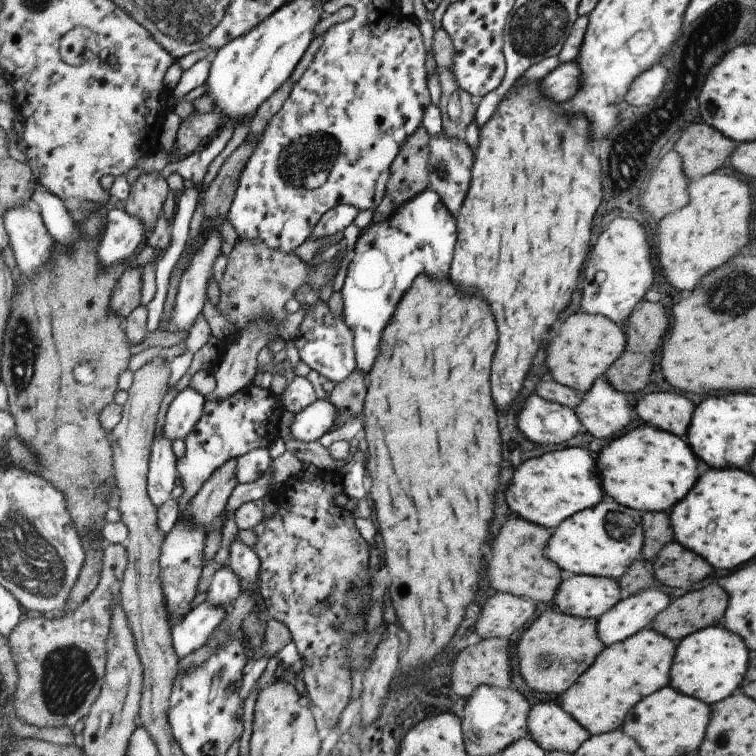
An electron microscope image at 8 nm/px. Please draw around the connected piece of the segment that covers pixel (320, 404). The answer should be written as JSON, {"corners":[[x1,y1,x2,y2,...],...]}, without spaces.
{"corners":[[329,397,317,399,296,415,289,437,302,442,317,441,335,426,339,414]]}

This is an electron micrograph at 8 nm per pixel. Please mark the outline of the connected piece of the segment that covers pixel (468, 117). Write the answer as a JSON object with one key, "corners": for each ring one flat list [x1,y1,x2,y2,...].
{"corners":[[442,70,439,75,441,95,438,106,441,110,443,131,452,137,465,138,465,128,476,118,478,106,473,104,473,95,461,88,454,72]]}

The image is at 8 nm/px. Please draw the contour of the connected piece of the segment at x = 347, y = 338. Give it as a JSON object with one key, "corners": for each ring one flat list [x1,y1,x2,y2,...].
{"corners":[[309,297,300,310,305,313,305,318,301,323,301,334,295,339,299,358,311,369,315,370,322,379,329,379,335,384,347,380,351,373,358,367,356,361,354,332,346,323,343,315,336,315,331,312,331,307,317,299]]}

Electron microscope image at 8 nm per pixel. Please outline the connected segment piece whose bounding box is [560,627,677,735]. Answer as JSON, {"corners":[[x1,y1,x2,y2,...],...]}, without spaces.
{"corners":[[650,627,606,646,587,672,561,696,561,704,575,720,592,735,600,735,621,728,635,704,665,687,677,644]]}

